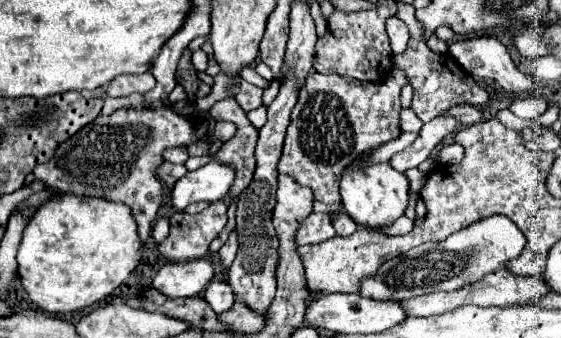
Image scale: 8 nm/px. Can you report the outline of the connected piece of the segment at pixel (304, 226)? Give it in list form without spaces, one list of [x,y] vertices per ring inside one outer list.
[[[311,212],[299,224],[299,230],[297,230],[297,236],[295,236],[295,244],[297,246],[301,246],[301,244],[317,244],[317,242],[325,242],[325,240],[329,240],[333,236],[335,236],[335,230],[333,230],[329,214]]]

